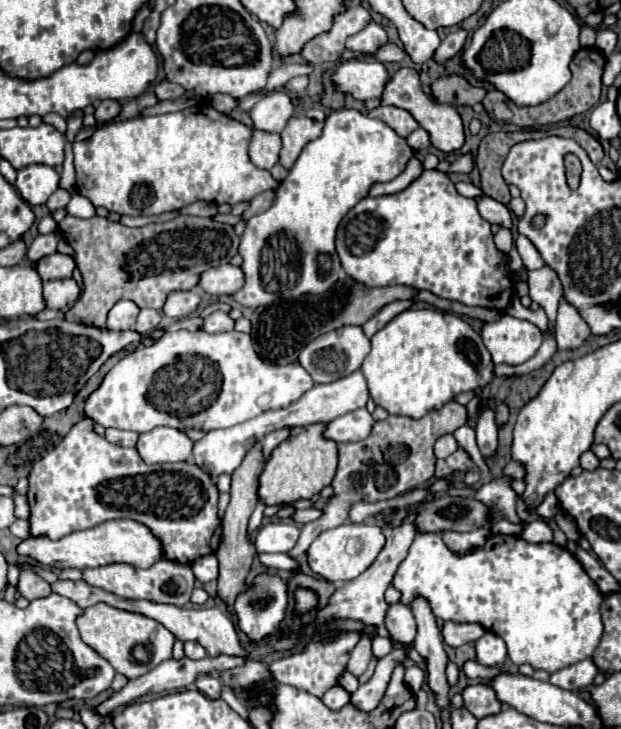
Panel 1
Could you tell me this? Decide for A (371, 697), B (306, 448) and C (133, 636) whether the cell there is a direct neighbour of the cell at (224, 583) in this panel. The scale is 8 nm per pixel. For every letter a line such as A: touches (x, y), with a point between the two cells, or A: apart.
A: apart
B: touches (258, 479)
C: apart

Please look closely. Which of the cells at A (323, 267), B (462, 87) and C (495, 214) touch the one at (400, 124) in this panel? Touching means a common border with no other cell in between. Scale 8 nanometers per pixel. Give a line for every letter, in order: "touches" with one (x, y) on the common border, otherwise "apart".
A: touches (387, 125)
B: apart
C: apart

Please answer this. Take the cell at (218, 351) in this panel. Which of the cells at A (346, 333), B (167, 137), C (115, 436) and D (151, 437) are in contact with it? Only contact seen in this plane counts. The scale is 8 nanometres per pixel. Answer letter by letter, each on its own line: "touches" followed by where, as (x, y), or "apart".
A: touches (307, 372)
B: apart
C: touches (123, 429)
D: touches (164, 425)

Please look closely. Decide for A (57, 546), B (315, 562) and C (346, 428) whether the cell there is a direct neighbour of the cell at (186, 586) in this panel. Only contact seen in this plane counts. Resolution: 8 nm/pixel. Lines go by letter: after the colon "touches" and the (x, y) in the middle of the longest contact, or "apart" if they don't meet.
A: touches (123, 562)
B: apart
C: apart

